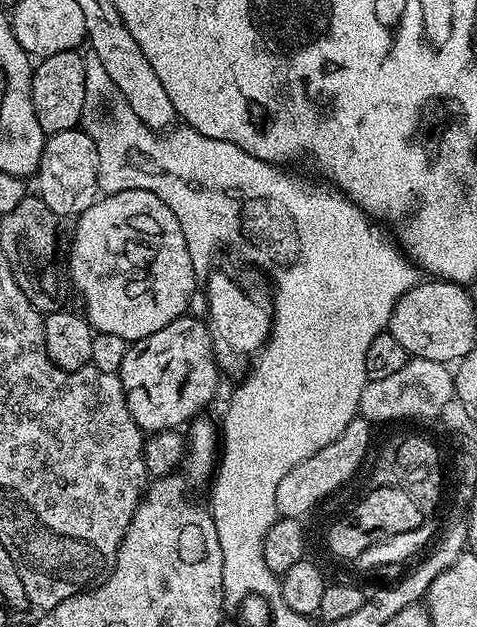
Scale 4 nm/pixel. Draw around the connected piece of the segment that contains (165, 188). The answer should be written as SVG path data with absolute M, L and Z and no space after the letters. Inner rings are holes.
M88 53L84 55L86 65L86 105L84 106L84 118L82 130L93 138L97 146L98 169L97 185L104 195L113 195L123 191L142 189L146 193L154 193L178 217L178 225L182 225L182 233L186 237L186 249L190 249L190 265L194 265L194 273L197 277L207 277L212 274L217 266L216 254L223 247L233 247L248 263L257 263L260 267L268 267L268 275L276 286L276 292L272 295L271 316L272 332L264 346L255 353L246 374L237 382L236 392L224 411L224 427L222 423L222 450L218 455L218 466L214 472L214 478L210 483L210 510L214 517L214 525L218 529L218 545L222 545L222 581L224 582L224 598L229 604L239 605L243 599L259 597L269 601L280 598L280 580L274 572L266 569L266 557L262 557L262 547L266 533L270 533L270 525L274 525L278 518L276 509L276 494L278 493L278 481L294 469L306 457L314 457L318 449L326 449L346 425L350 425L352 419L357 418L360 402L362 401L362 389L370 382L366 373L366 349L370 349L370 341L378 337L387 328L390 317L394 313L394 305L418 281L418 268L403 250L394 242L393 236L383 231L379 222L373 221L358 204L347 198L343 191L329 185L327 182L311 183L308 179L299 179L296 175L287 175L283 166L275 163L266 163L263 159L246 153L238 145L230 145L230 141L214 141L214 137L206 137L198 133L193 127L187 125L177 126L169 130L166 137L161 137L157 132L151 131L143 121L134 113L134 109L125 101L123 95L117 91L115 84L110 79L110 73L102 69L102 61L98 57Z

